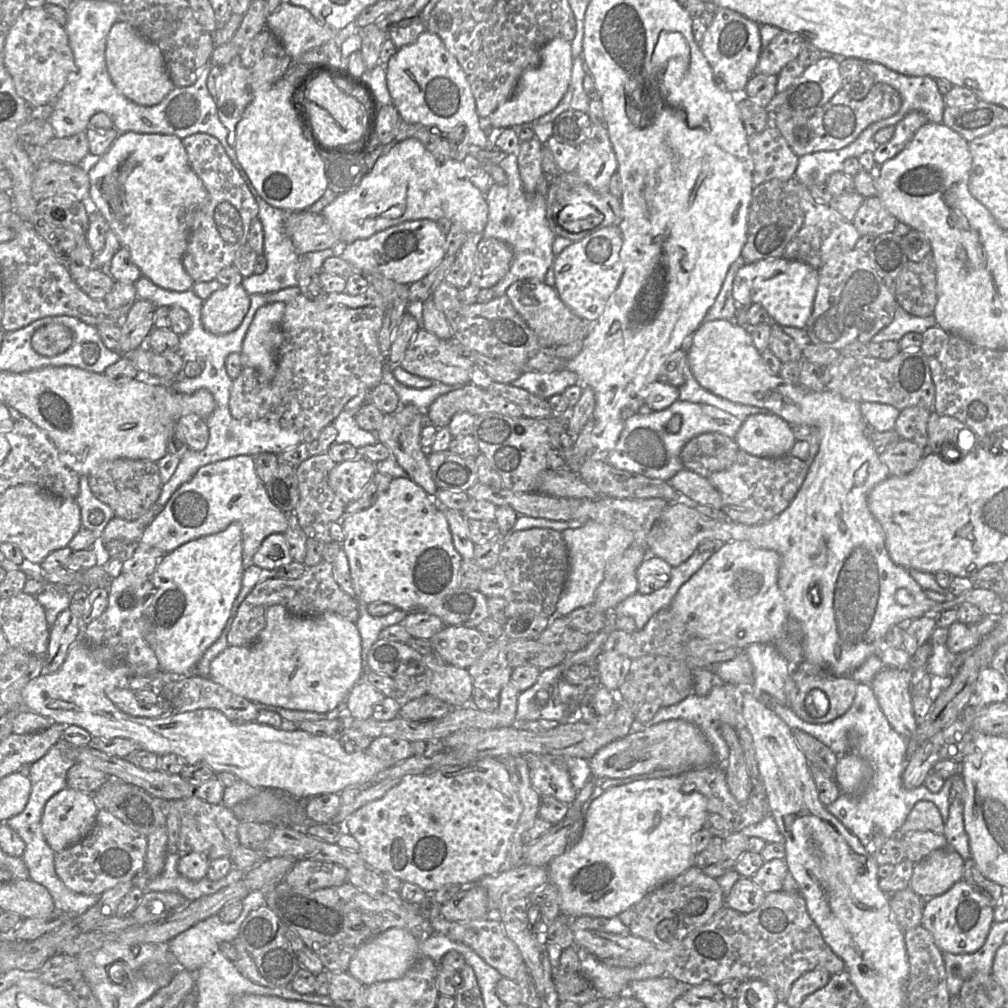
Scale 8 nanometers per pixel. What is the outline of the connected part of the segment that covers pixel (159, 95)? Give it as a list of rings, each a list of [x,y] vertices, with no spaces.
[[[118,21],[111,27],[106,40],[105,59],[114,85],[138,105],[156,105],[175,88],[159,47],[126,21]]]

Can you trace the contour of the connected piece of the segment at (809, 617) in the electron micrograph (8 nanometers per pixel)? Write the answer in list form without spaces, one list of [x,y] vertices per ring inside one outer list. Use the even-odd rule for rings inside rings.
[[[735,321],[703,322],[693,333],[687,359],[693,376],[704,389],[735,403],[767,409],[790,425],[803,424],[817,429],[821,442],[795,498],[774,519],[756,525],[745,525],[728,519],[710,519],[696,510],[696,502],[678,494],[678,500],[668,505],[647,536],[646,548],[650,555],[677,567],[688,560],[707,539],[724,543],[747,541],[753,546],[776,551],[781,558],[778,586],[785,597],[790,617],[797,619],[802,627],[804,660],[826,668],[836,677],[850,676],[854,669],[873,655],[875,643],[883,639],[892,626],[905,619],[922,616],[934,618],[934,613],[957,608],[965,603],[977,606],[987,616],[999,617],[1004,612],[1005,602],[999,595],[977,587],[948,602],[934,602],[926,596],[907,569],[891,560],[885,545],[883,528],[868,507],[869,492],[890,474],[887,466],[881,461],[878,450],[867,438],[867,425],[861,413],[860,403],[829,390],[809,391],[773,374],[763,362],[762,354],[754,346],[750,331]],[[813,593],[818,594],[817,601]]]

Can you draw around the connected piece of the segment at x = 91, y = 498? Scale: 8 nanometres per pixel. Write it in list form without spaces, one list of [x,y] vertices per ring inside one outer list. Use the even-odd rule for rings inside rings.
[[[88,475],[80,477],[80,489],[76,500],[80,506],[82,526],[96,532],[101,532],[102,534],[115,515],[109,505],[101,502],[95,497],[89,485]],[[95,510],[100,510],[104,514],[104,519],[99,525],[94,525],[91,522],[91,516]]]

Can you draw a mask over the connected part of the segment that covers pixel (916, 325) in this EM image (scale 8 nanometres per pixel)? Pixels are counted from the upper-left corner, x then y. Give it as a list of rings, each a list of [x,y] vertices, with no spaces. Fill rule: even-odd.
[[[897,305],[892,322],[878,332],[871,341],[874,343],[888,340],[899,341],[907,333],[917,332],[923,334],[927,329],[935,327],[936,324],[933,315],[928,317],[913,316]]]

